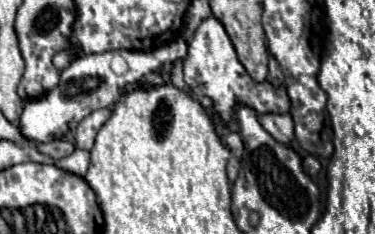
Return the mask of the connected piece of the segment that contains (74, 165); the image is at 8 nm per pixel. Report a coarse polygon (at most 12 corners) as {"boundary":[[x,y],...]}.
{"boundary":[[76,149],[64,161],[64,169],[84,175],[88,169],[88,151]]}

